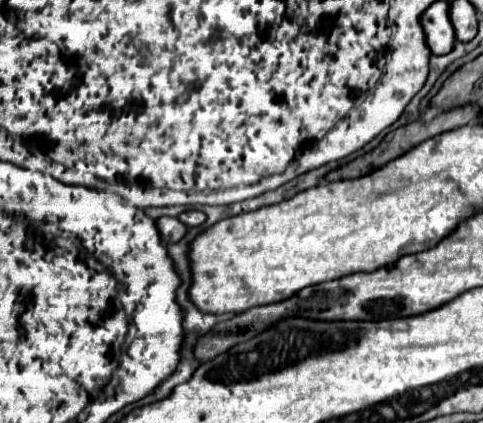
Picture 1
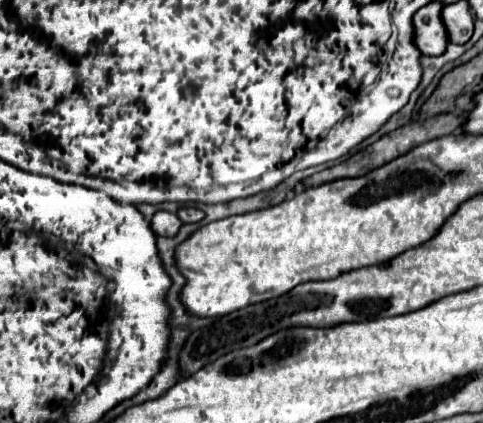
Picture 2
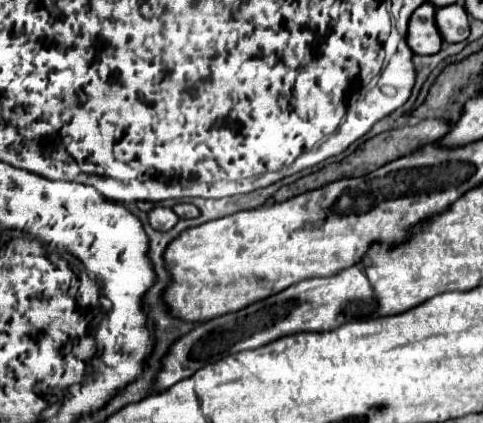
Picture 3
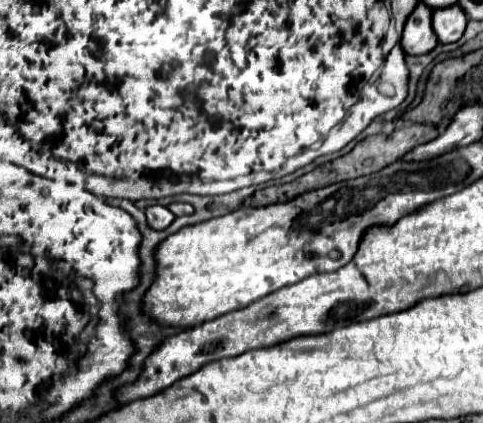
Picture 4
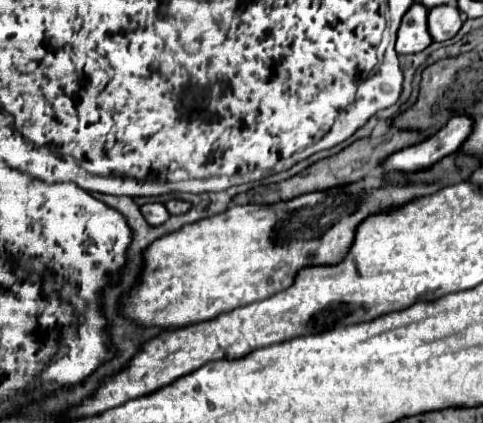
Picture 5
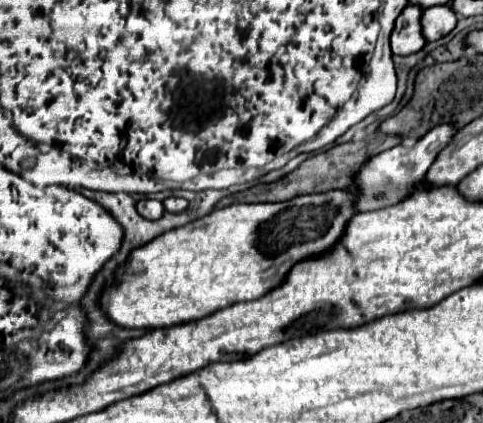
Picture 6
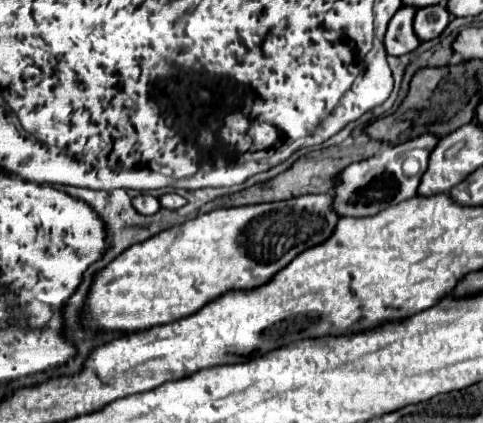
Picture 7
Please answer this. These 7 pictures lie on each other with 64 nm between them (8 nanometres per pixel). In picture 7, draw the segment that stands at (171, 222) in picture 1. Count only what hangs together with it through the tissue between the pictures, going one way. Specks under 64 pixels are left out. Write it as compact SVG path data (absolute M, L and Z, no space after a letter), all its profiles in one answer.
M140 194L140 196L136 196L136 198L132 200L132 204L134 204L134 208L136 208L140 214L144 214L144 216L152 216L152 214L156 214L156 210L160 210L158 198L154 198L154 196L150 196L150 194Z

